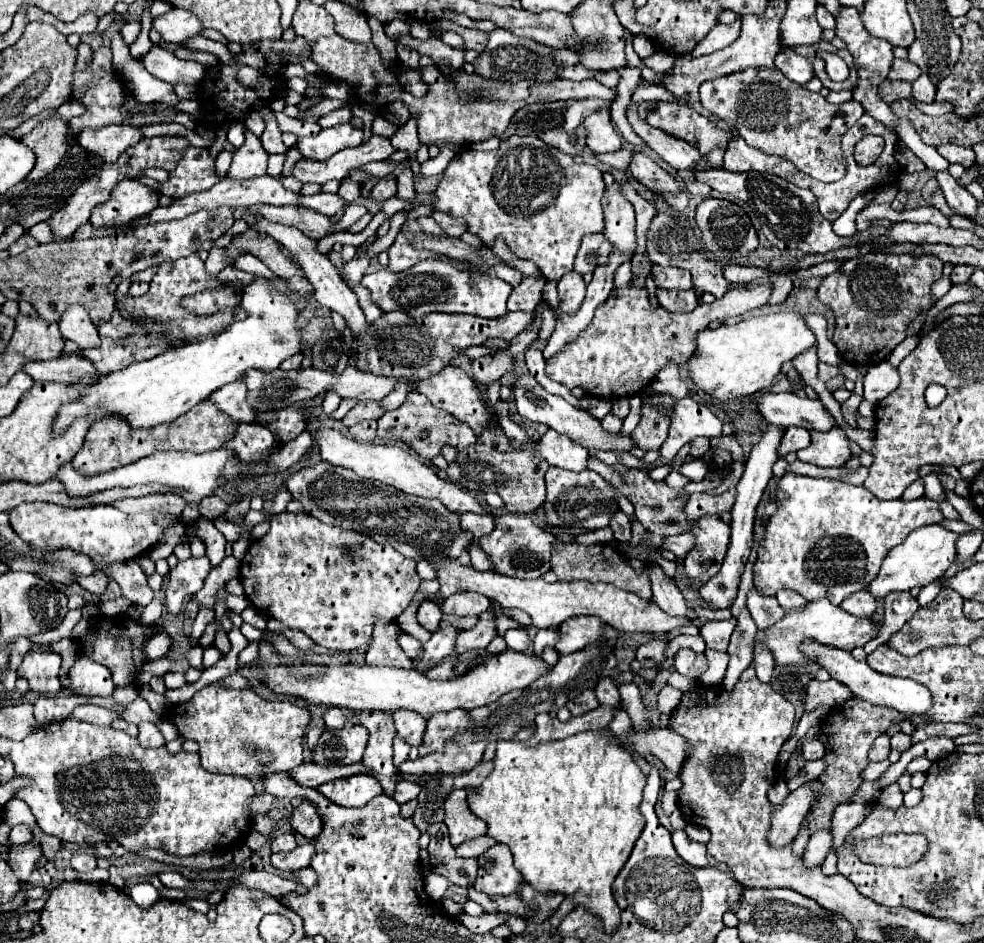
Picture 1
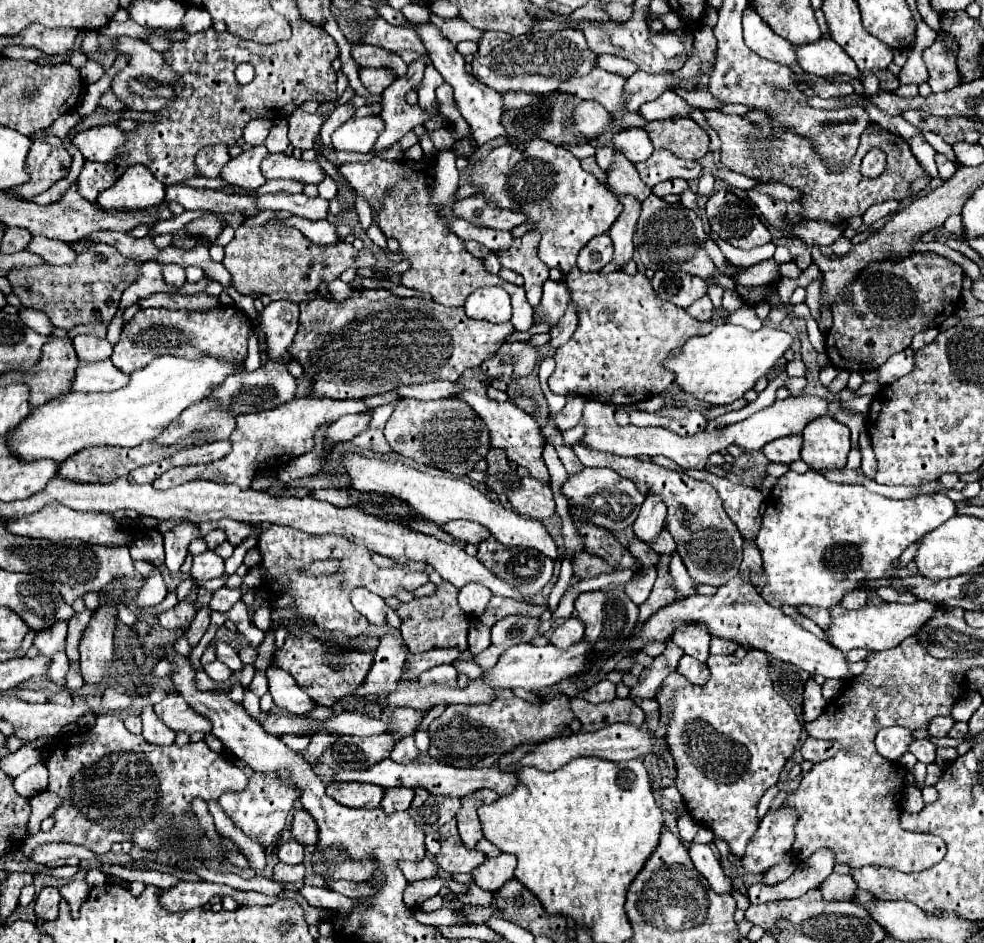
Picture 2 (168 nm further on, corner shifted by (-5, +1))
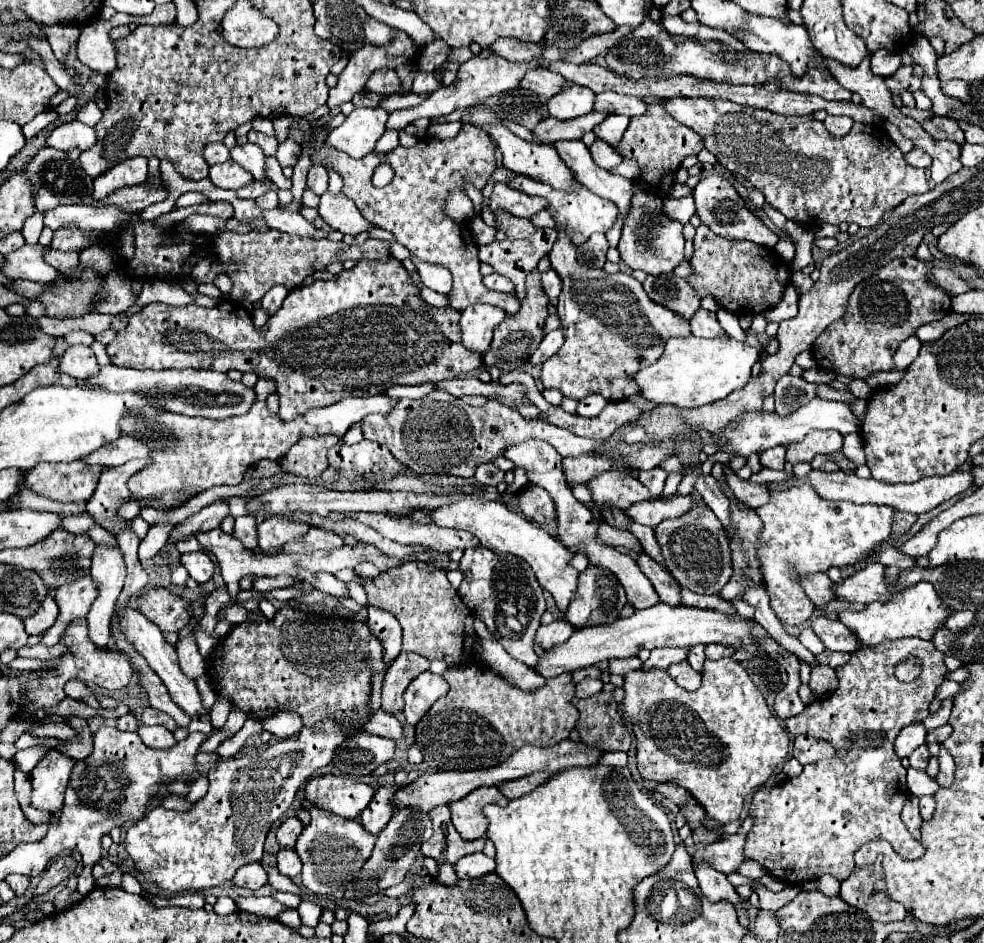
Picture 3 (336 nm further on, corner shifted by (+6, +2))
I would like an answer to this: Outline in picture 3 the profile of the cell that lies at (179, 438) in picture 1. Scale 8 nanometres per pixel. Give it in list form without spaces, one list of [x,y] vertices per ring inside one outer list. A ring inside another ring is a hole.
[[[81,460],[69,464],[43,462],[25,474],[25,488],[53,502],[87,502],[101,470],[101,466],[89,466]]]

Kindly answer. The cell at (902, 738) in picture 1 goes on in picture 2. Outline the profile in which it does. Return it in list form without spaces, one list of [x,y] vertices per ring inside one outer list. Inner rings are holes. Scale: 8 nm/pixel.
[[[914,739],[912,743],[910,743],[910,753],[918,759],[918,761],[922,761],[922,763],[932,763],[934,761],[934,757],[936,757],[936,747],[930,743],[930,741],[926,741],[926,739]]]

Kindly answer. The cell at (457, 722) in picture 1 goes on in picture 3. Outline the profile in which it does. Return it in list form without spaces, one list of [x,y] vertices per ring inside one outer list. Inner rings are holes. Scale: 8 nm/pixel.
[[[473,662],[447,668],[441,674],[451,688],[415,726],[415,740],[427,766],[437,770],[483,770],[505,762],[521,746],[555,746],[569,738],[579,718],[579,710],[571,704],[575,696],[573,674],[559,674],[559,678],[549,678],[543,688],[525,692],[511,686],[489,666],[481,668],[481,662]]]

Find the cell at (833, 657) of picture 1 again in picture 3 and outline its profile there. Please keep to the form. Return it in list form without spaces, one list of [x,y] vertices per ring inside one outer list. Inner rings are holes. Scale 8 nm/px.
[[[661,602],[657,606],[637,610],[629,618],[619,618],[607,626],[587,626],[577,630],[565,644],[555,646],[553,650],[545,652],[545,656],[541,656],[539,674],[545,678],[555,678],[563,672],[575,672],[577,668],[593,666],[601,660],[637,656],[641,648],[653,650],[661,646],[695,646],[695,644],[703,644],[703,646],[723,644],[723,646],[735,646],[737,650],[755,644],[759,648],[759,656],[765,654],[759,642],[751,636],[751,624],[747,620],[739,620],[733,616],[719,614],[715,610],[701,610],[691,606],[673,608]]]

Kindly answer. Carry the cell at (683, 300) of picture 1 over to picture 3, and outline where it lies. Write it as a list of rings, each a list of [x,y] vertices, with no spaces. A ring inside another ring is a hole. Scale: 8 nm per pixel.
[[[703,308],[691,318],[691,334],[701,338],[727,338],[727,332],[719,326],[715,312]]]

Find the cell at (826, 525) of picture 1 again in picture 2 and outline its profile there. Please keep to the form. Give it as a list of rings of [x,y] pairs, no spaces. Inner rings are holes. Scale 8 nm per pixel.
[[[788,471],[782,475],[766,499],[766,511],[762,515],[762,529],[758,533],[756,545],[762,553],[764,573],[768,577],[762,599],[774,607],[782,603],[790,605],[816,605],[830,609],[842,601],[850,591],[870,587],[876,581],[890,577],[898,557],[922,535],[930,533],[934,527],[956,515],[954,503],[944,493],[918,495],[914,499],[894,501],[878,493],[868,491],[864,485],[856,483],[834,483],[828,481],[818,471],[808,471],[804,475]]]

